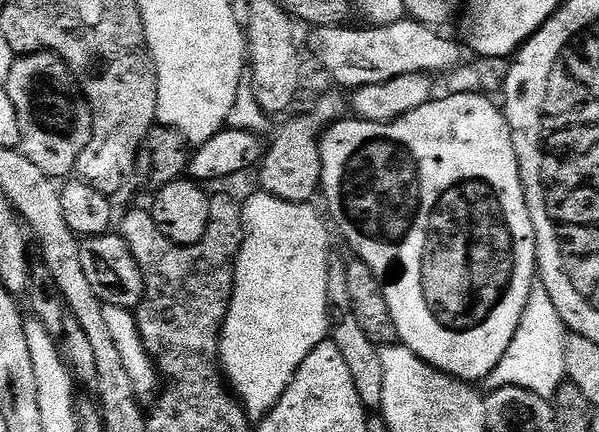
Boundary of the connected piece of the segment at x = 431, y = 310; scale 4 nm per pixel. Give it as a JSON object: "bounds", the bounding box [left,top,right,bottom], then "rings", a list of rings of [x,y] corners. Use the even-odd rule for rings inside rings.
{"bounds":[319,93,537,384],"rings":[[[448,93],[445,98],[436,97],[434,100],[426,102],[421,108],[417,108],[413,112],[409,112],[405,116],[401,116],[397,120],[392,122],[365,122],[354,116],[344,117],[342,120],[332,122],[326,130],[323,131],[322,138],[319,139],[319,151],[321,152],[321,164],[323,165],[323,180],[321,183],[321,198],[327,201],[326,213],[331,213],[330,221],[335,221],[334,229],[340,230],[343,233],[343,238],[347,241],[347,246],[352,250],[354,257],[360,262],[369,264],[371,269],[370,277],[375,278],[383,285],[381,290],[381,296],[385,300],[385,304],[388,305],[389,312],[391,313],[393,324],[396,326],[396,332],[398,334],[398,341],[404,346],[408,346],[409,349],[417,356],[421,356],[421,360],[425,360],[431,366],[437,367],[442,374],[449,374],[453,378],[460,379],[468,384],[478,383],[480,380],[485,380],[493,372],[493,368],[497,368],[497,364],[501,360],[501,356],[505,356],[505,352],[509,348],[509,344],[513,340],[513,336],[517,332],[517,328],[521,324],[523,319],[523,313],[525,312],[525,304],[529,300],[531,295],[531,289],[537,284],[537,267],[535,265],[535,229],[533,228],[533,220],[529,216],[529,208],[527,207],[527,201],[525,200],[525,192],[523,191],[523,181],[519,175],[519,165],[517,164],[517,156],[515,155],[515,149],[513,148],[513,140],[511,139],[511,129],[507,126],[507,119],[500,107],[495,106],[487,98],[482,98],[482,93],[470,93],[470,94],[450,94]]]}

